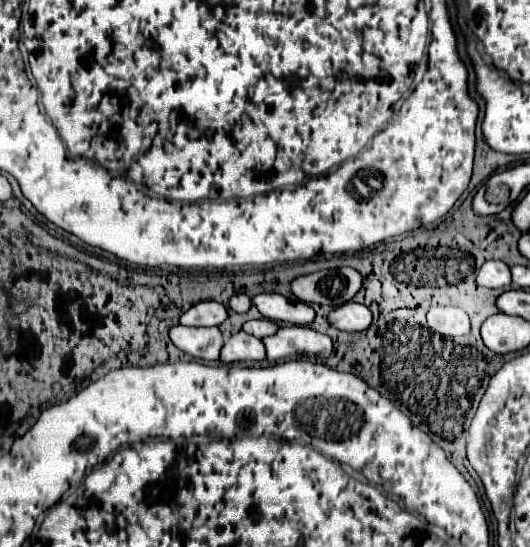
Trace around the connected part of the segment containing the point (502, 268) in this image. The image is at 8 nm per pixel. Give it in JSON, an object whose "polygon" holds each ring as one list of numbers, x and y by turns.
{"polygon":[[500,260,484,262,484,266,478,272,476,282,482,288,506,288,512,282,510,280,510,268]]}

